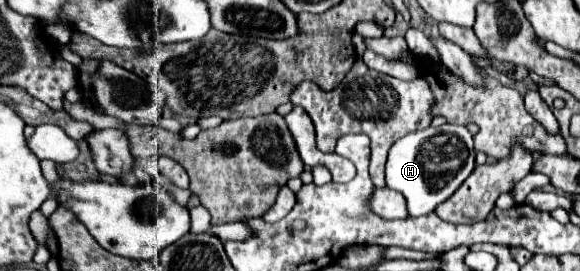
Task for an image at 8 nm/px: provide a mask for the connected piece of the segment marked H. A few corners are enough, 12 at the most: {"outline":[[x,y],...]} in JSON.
{"outline":[[445,123],[401,137],[387,187],[411,217],[435,211],[475,169],[473,135]]}

